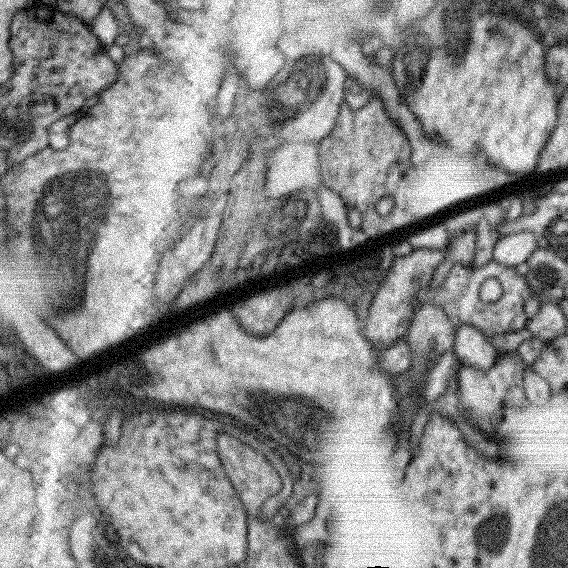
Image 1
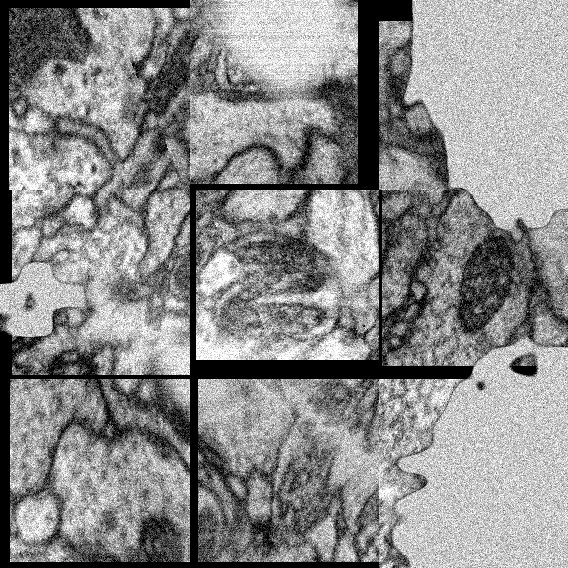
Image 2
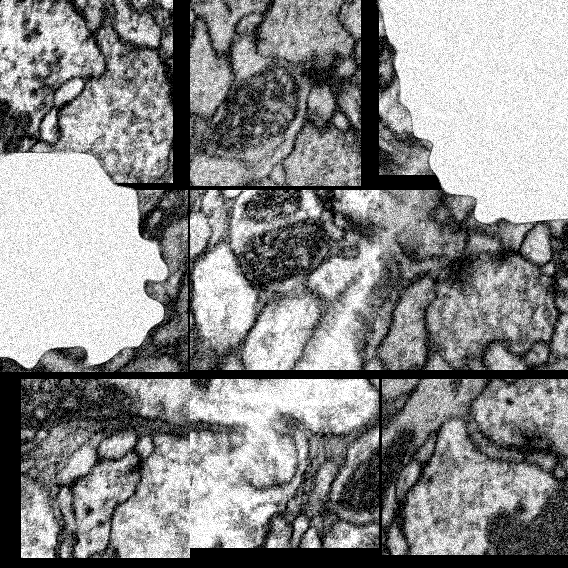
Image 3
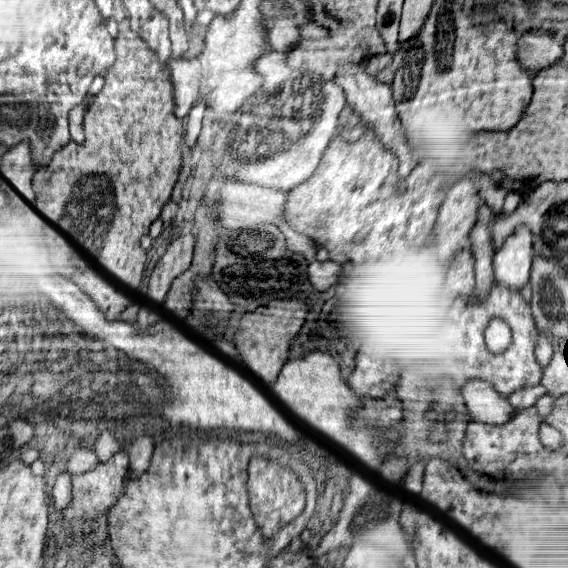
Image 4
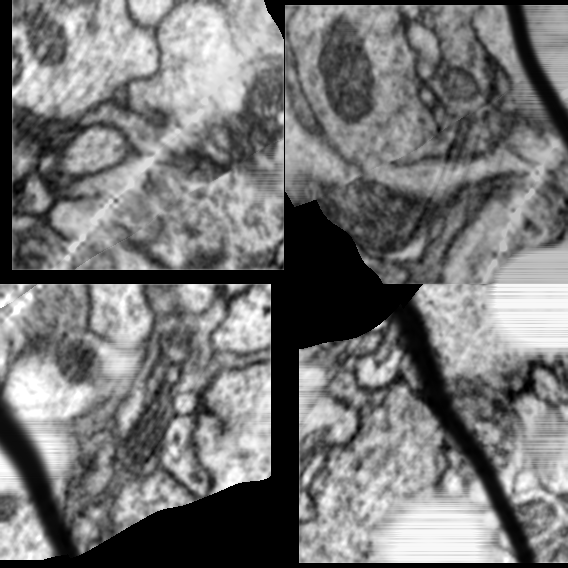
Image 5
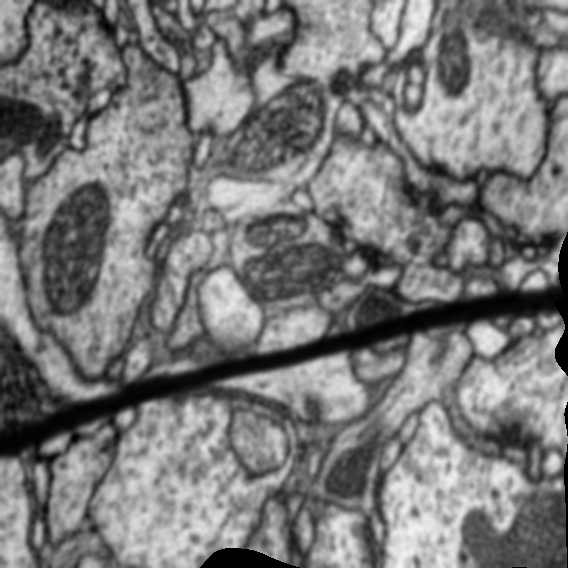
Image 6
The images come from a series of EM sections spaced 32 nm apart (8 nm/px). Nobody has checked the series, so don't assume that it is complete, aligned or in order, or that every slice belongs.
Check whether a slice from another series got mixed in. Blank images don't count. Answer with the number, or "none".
none

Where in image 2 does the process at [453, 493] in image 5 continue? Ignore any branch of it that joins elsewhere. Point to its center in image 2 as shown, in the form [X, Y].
[368, 399]

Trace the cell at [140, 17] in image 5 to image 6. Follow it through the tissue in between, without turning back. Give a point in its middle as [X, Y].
[556, 70]

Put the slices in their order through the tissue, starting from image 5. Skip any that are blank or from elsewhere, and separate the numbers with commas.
5, 2, 3, 6, 4, 1

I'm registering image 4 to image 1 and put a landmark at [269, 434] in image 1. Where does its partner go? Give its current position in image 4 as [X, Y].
[296, 447]

